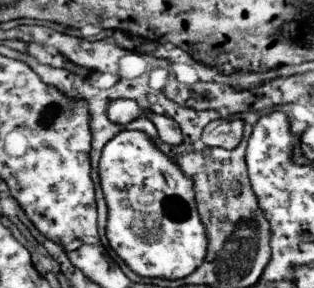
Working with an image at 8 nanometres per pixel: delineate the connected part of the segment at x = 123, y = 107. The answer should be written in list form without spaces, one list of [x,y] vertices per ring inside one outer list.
[[[116,99],[116,101],[112,101],[110,107],[108,107],[108,119],[110,119],[112,123],[126,125],[126,123],[130,123],[132,119],[138,117],[138,111],[140,111],[140,107],[138,107],[136,101]]]

